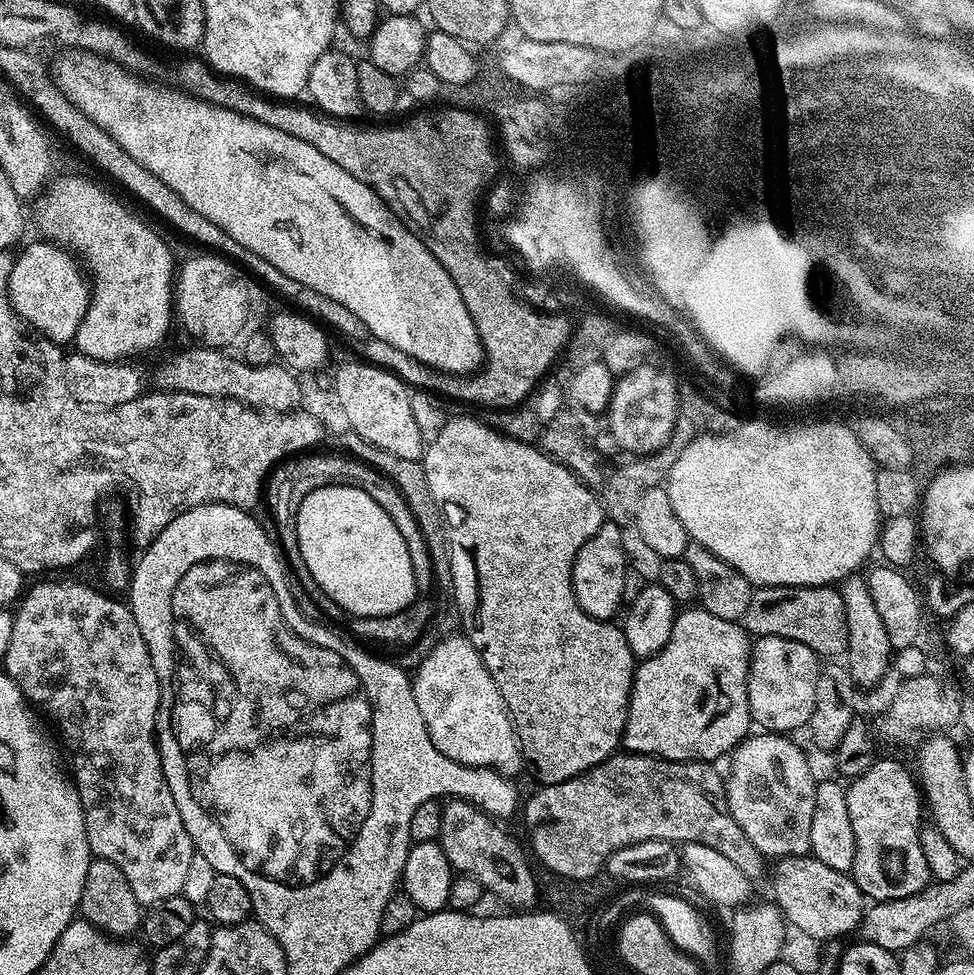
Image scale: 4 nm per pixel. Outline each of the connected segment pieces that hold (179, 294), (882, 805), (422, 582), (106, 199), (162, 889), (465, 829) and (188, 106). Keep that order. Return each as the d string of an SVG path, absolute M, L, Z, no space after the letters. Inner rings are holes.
M202 252L179 267L176 278L176 312L185 328L205 347L226 348L243 330L250 310L249 277L231 259Z
M876 758L871 766L846 788L850 826L854 826L854 866L850 873L869 901L910 898L933 879L920 841L922 792L918 780L896 760Z
M312 450L307 454L285 459L283 463L272 469L266 482L271 484L272 488L280 488L280 492L296 492L296 500L304 500L306 493L317 486L326 484L349 484L370 494L370 498L374 498L374 502L378 502L378 506L386 510L388 522L398 526L398 534L402 534L406 542L406 550L412 559L412 572L416 575L417 589L431 589L434 584L431 555L428 553L426 538L419 529L418 520L414 518L407 504L405 493L378 469L372 468L353 455L341 454L342 456L339 456L336 452L320 451Z
M64 176L55 180L35 201L40 211L40 224L48 231L46 236L51 243L79 257L90 273L88 309L78 326L75 351L95 360L120 362L132 358L135 352L158 347L172 328L172 318L174 322L174 266L172 270L172 252L167 242L146 221L139 220L122 201L115 200L94 181L84 176Z
M44 580L41 584L36 584L27 589L23 593L22 599L19 601L18 607L15 609L13 618L12 618L12 633L10 634L10 646L6 650L6 654L2 657L2 668L3 671L8 673L8 676L11 680L18 685L18 687L24 691L25 696L28 697L29 701L45 717L49 716L50 719L56 723L56 728L58 731L64 735L64 744L63 747L66 749L68 747L68 752L72 755L72 764L70 760L70 772L74 777L74 783L76 789L78 790L78 794L80 795L80 801L82 802L82 810L84 811L84 825L86 826L86 838L88 839L88 845L90 846L90 850L92 851L93 857L97 860L105 860L106 862L114 862L114 866L118 866L118 870L122 870L122 874L126 874L126 882L130 882L130 890L134 890L134 898L138 898L138 902L142 906L151 906L153 904L161 904L163 900L166 898L174 898L175 896L181 895L184 891L184 887L186 886L186 873L190 867L190 858L194 854L194 849L192 847L192 839L190 838L190 834L186 830L186 826L182 822L182 814L178 810L178 802L174 802L174 794L170 794L170 786L168 785L168 781L164 778L164 770L160 767L160 750L158 747L158 733L156 730L156 716L160 712L160 693L162 691L160 686L160 679L158 678L158 674L154 670L154 666L152 665L152 659L150 658L150 654L148 653L148 647L146 646L146 642L142 638L142 630L138 630L138 622L134 618L134 614L132 613L131 607L127 603L124 604L120 600L115 600L112 596L103 596L102 593L99 592L96 588L87 588L84 584L59 584L56 580Z
M449 799L442 807L442 830L438 843L448 855L457 873L472 876L489 893L492 892L512 910L532 910L537 907L538 886L534 886L529 853L512 844L513 833L493 817L466 800Z
M70 48L61 51L61 53L61 56L56 60L56 68L54 64L54 79L56 85L66 94L66 98L70 98L70 102L74 102L74 106L78 106L78 110L82 110L93 122L102 126L118 142L120 148L126 150L136 162L142 162L142 166L146 166L146 170L150 170L162 182L166 182L166 186L170 186L188 206L198 214L202 214L204 218L210 218L210 222L214 222L214 226L222 226L222 230L226 230L226 234L230 234L230 238L234 238L236 242L242 242L242 246L246 246L248 250L258 254L258 258L266 258L266 262L270 262L270 266L276 267L277 270L282 270L282 274L286 274L286 278L294 278L294 282L302 282L302 286L310 286L310 290L318 290L318 294L326 294L326 298L340 303L341 306L346 306L346 310L351 310L357 318L362 318L369 337L381 339L383 342L396 346L398 350L417 359L419 363L425 363L426 366L434 367L440 372L452 373L461 377L465 374L475 373L485 363L484 350L482 342L478 338L478 330L470 318L470 310L466 310L466 302L462 302L462 296L458 294L454 278L450 278L450 274L446 272L442 262L438 262L423 239L416 236L408 228L405 221L400 220L384 204L384 199L370 186L366 186L366 182L358 182L358 178L354 178L354 174L346 174L346 170L342 170L342 166L338 166L338 162L330 162L330 158L326 158L326 154L322 154L322 150L310 146L310 142L302 142L302 138L294 138L274 126L268 126L266 122L260 122L249 116L238 114L229 108L211 104L176 86L151 84L148 78L122 67L121 64L116 64L113 60L106 59L99 52L86 52L82 48Z

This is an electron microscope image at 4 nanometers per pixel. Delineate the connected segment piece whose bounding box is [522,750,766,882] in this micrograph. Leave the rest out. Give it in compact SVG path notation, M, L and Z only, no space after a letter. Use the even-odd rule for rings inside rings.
M617 751L600 764L586 769L569 780L557 784L545 784L527 800L522 808L523 827L529 828L535 840L536 850L559 872L569 875L586 876L600 864L604 856L619 844L632 844L632 840L646 842L647 839L671 840L677 845L701 844L718 850L725 858L730 858L746 878L753 882L765 879L764 857L746 838L742 826L734 822L728 805L728 786L717 765L702 760L661 760L658 756L644 756L640 752Z

